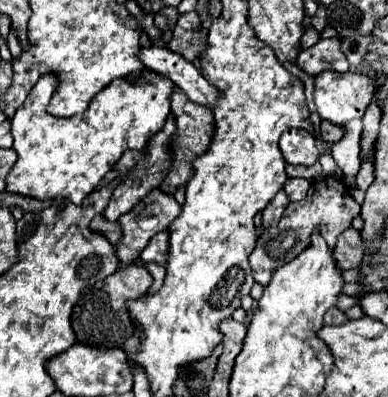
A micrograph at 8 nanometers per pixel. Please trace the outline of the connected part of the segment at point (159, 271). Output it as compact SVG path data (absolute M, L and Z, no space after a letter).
M154 262L152 264L144 264L148 270L150 270L150 274L154 276L154 284L152 284L152 288L148 290L148 296L152 296L152 294L156 294L160 288L162 288L162 284L164 284L164 278L166 278L166 268L164 266L154 266Z

